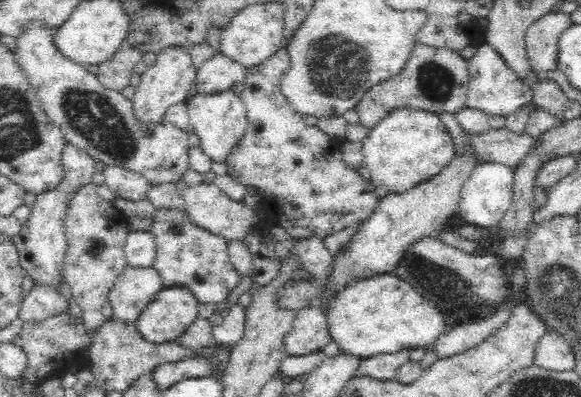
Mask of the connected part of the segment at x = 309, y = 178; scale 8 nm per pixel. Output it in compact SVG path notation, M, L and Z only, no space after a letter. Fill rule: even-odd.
M285 46L262 64L249 69L241 93L249 124L238 144L234 144L234 148L230 148L226 154L224 162L232 178L249 190L254 190L263 199L271 217L287 230L291 239L325 239L338 230L354 227L366 220L374 212L380 198L375 194L371 182L362 178L357 170L346 166L341 157L341 140L326 135L318 126L308 126L304 122L304 115L294 111L292 102L282 93L282 80L288 74L290 64L290 53Z

